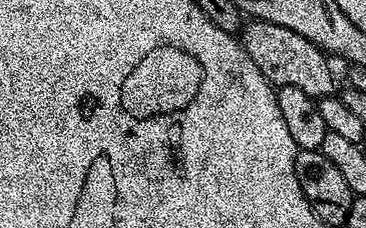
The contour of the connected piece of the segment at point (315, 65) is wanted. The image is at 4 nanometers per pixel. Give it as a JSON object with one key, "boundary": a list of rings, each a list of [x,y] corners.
{"boundary":[[[252,18],[241,27],[238,39],[246,54],[250,54],[254,66],[258,66],[258,70],[262,70],[265,78],[276,88],[298,86],[298,90],[306,90],[306,94],[310,94],[318,102],[323,96],[337,95],[336,76],[332,73],[333,61],[327,52],[314,46],[310,38],[294,34],[294,30],[286,26]]]}

